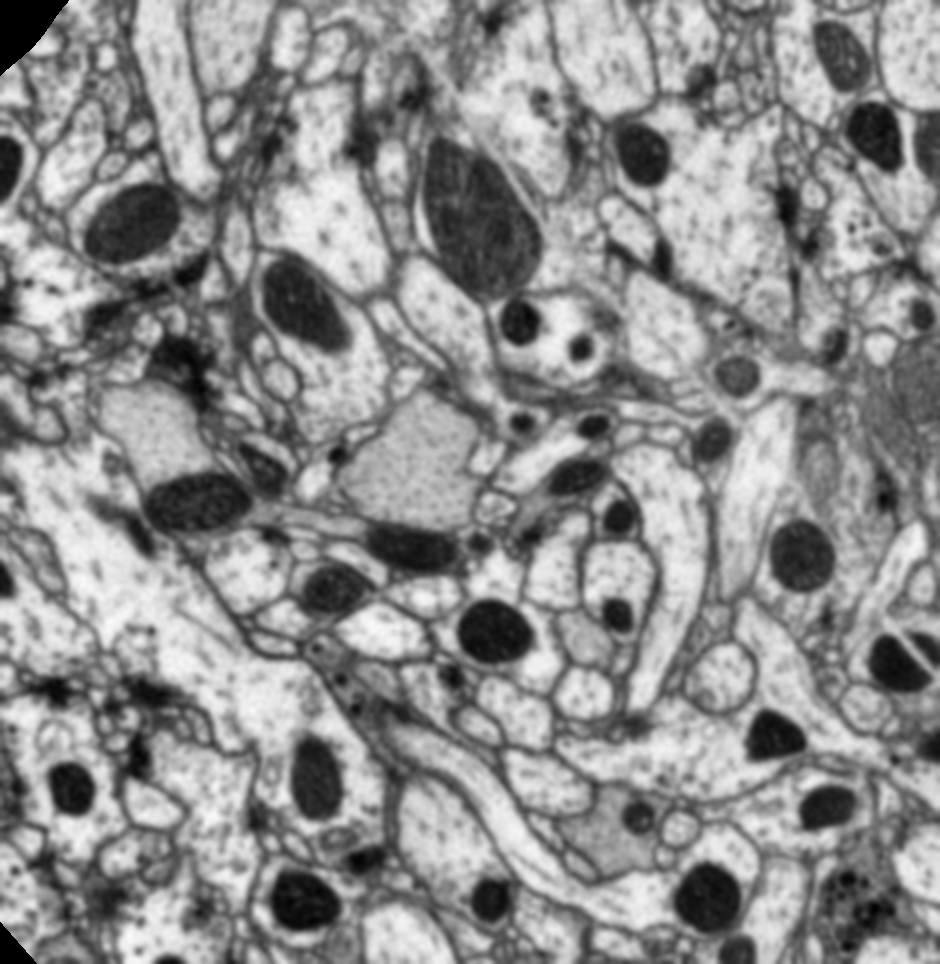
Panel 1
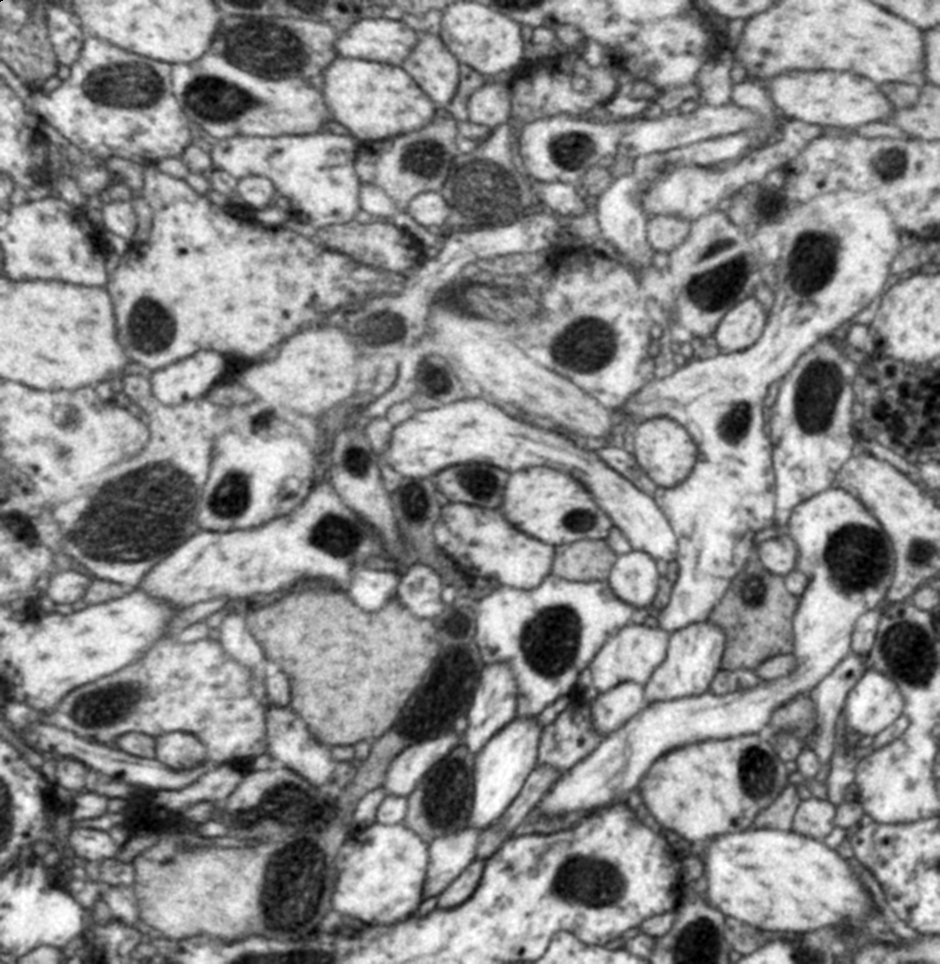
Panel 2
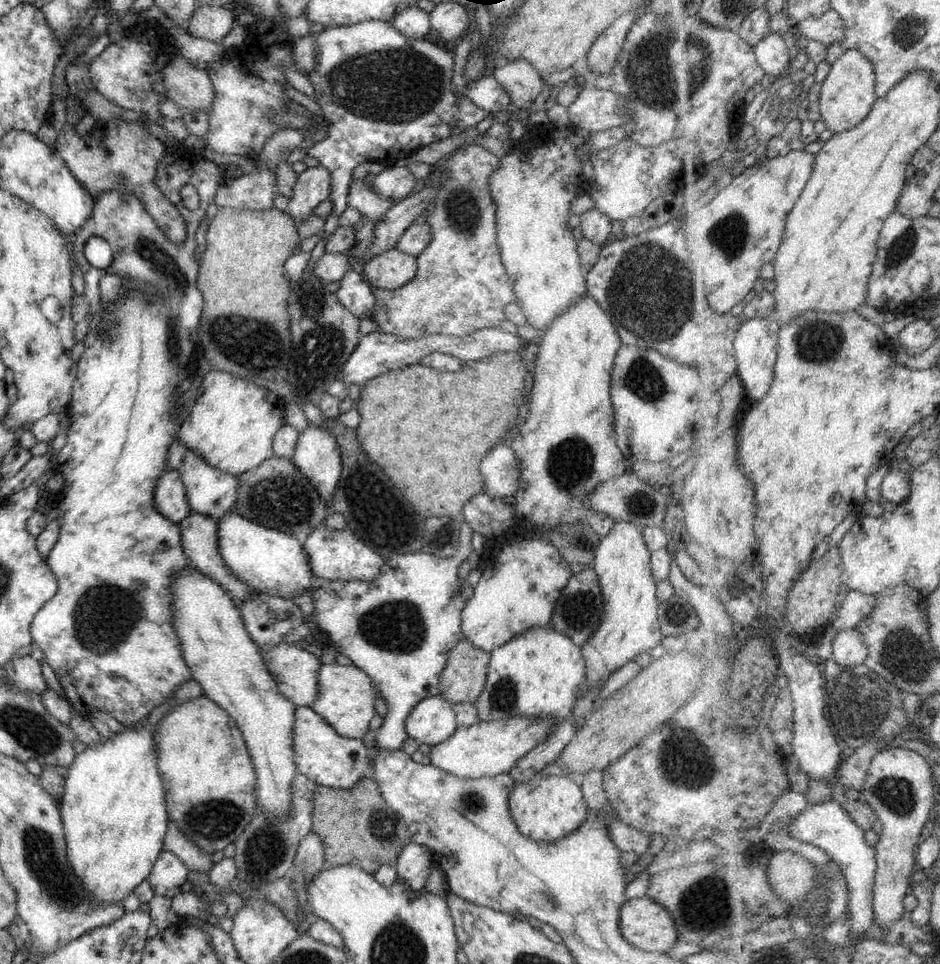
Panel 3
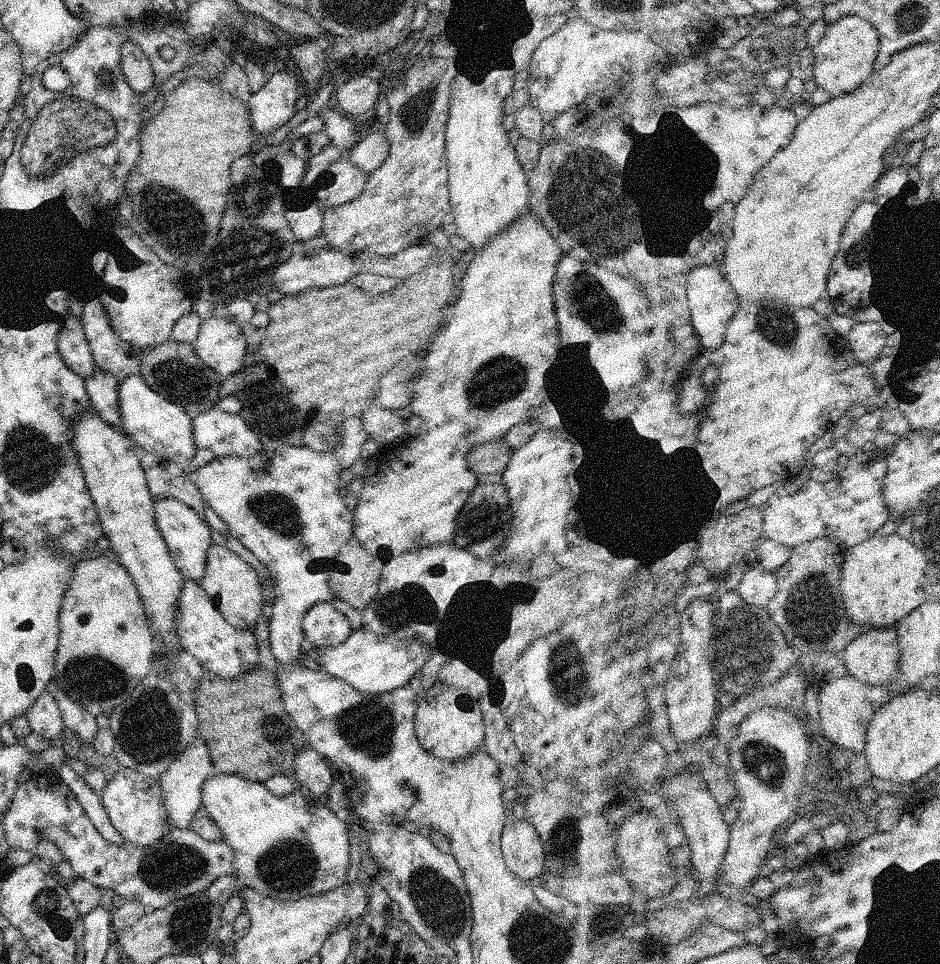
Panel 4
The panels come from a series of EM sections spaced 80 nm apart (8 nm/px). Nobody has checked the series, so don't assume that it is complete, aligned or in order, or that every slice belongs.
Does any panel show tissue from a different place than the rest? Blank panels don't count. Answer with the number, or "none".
none

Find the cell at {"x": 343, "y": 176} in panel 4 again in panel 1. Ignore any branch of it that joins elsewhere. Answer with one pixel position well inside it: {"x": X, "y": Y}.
{"x": 281, "y": 380}

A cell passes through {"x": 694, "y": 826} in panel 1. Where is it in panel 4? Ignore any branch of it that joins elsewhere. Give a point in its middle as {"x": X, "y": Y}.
{"x": 313, "y": 771}

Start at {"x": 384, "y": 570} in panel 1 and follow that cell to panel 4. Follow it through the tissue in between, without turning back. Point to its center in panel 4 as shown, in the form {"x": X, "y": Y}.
{"x": 219, "y": 344}

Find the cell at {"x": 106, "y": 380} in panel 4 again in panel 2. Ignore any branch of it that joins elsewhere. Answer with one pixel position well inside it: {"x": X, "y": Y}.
{"x": 541, "y": 781}

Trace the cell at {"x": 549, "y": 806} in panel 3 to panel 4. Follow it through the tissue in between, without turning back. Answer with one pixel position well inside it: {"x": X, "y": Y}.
{"x": 451, "y": 726}

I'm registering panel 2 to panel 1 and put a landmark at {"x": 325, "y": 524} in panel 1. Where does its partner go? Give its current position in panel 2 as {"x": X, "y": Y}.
{"x": 373, "y": 775}

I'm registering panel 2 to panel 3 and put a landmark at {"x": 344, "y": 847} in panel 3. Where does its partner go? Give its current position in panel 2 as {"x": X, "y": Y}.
{"x": 779, "y": 635}

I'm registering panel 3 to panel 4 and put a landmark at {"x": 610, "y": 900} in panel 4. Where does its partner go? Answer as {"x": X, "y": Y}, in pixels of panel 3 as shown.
{"x": 770, "y": 942}

